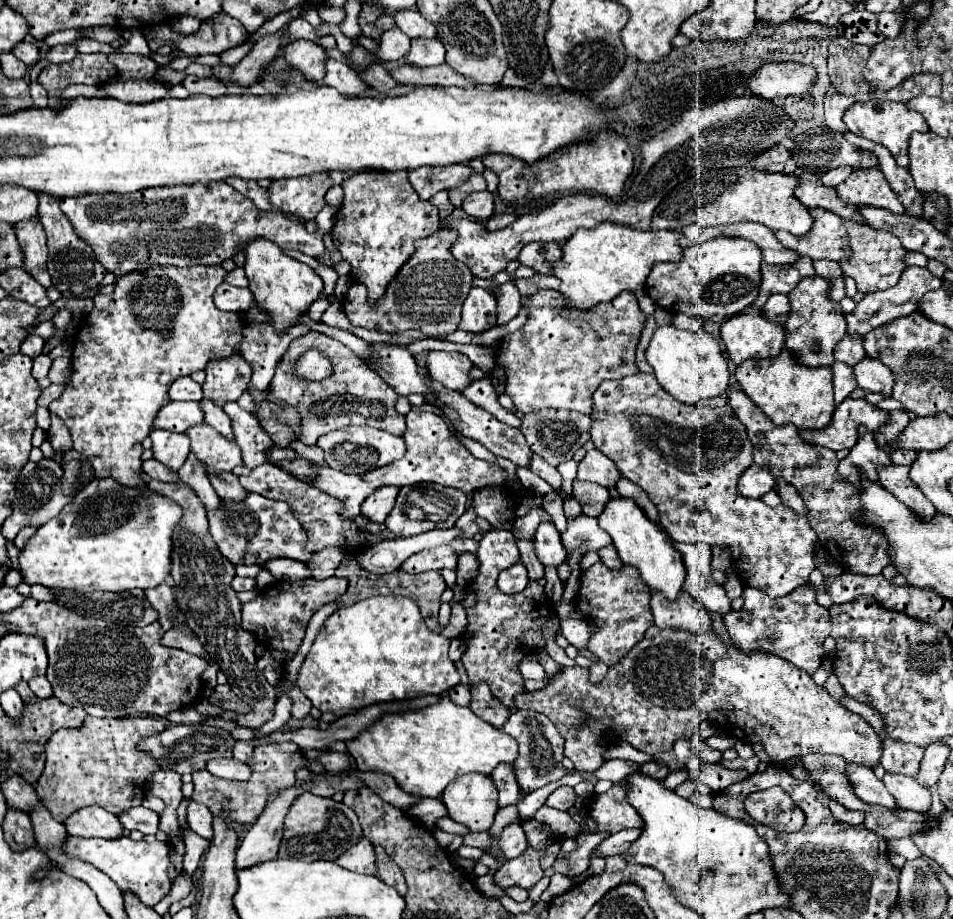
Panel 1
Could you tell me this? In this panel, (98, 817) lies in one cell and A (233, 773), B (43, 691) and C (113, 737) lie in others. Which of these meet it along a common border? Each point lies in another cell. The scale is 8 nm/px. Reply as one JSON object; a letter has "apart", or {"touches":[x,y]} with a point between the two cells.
{"A":"apart","B":"apart","C":{"touches":[93,805]}}

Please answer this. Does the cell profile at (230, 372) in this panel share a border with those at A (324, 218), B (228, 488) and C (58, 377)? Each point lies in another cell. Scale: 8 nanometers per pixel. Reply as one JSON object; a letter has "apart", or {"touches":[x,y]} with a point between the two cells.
{"A":"apart","B":"apart","C":"apart"}

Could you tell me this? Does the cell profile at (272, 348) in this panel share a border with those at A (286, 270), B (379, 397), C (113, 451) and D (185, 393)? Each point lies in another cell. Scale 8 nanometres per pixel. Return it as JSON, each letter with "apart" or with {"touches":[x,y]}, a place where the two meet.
{"A":{"touches":[280,330]},"B":{"touches":[282,356]},"C":{"touches":[243,338]},"D":"apart"}

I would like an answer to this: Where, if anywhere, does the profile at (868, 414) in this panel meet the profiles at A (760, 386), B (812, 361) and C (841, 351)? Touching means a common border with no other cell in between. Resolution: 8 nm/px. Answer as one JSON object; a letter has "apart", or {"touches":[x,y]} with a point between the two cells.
{"A":{"touches":[823,427]},"B":"apart","C":"apart"}

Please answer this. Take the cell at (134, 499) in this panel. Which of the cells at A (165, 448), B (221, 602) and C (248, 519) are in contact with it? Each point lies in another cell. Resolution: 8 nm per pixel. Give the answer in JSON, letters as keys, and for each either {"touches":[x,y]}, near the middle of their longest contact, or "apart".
{"A":"apart","B":{"touches":[175,527]},"C":"apart"}

